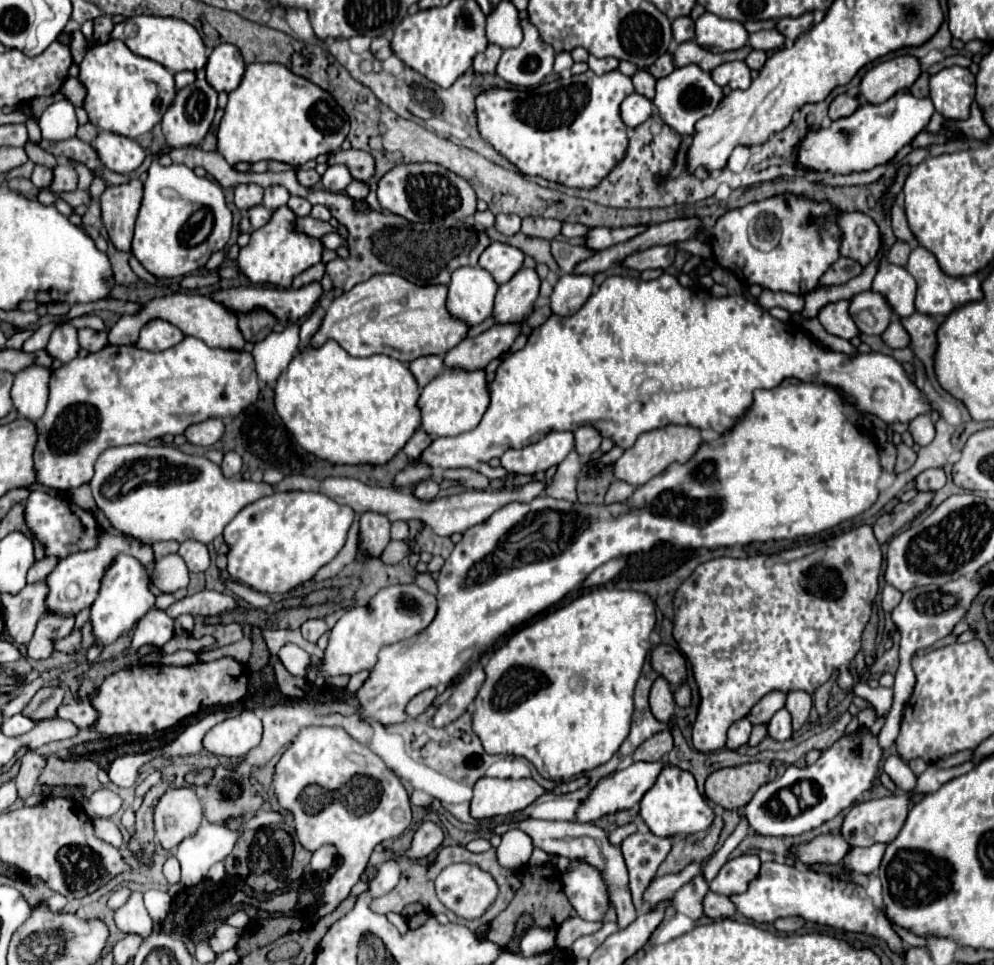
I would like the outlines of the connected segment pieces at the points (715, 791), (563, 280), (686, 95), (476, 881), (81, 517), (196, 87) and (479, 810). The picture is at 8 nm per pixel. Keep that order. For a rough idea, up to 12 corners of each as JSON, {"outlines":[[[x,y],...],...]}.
{"outlines":[[[760,761],[718,769],[706,779],[706,797],[740,809],[758,787],[776,779]],[[568,273],[550,295],[556,315],[574,315],[592,295],[592,275]],[[698,65],[658,79],[654,105],[676,133],[714,113],[722,87]],[[454,863],[436,879],[440,901],[478,919],[498,895],[490,873]],[[32,491],[26,523],[46,555],[98,541],[92,513],[70,497]],[[206,79],[176,93],[162,117],[168,147],[198,147],[218,93]],[[534,779],[474,785],[470,815],[490,819],[532,805],[544,789]]]}

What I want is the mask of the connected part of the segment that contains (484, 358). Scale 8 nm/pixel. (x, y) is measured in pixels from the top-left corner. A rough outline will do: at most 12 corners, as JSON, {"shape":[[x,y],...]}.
{"shape":[[494,325],[446,353],[446,367],[484,369],[510,349],[520,325]]}

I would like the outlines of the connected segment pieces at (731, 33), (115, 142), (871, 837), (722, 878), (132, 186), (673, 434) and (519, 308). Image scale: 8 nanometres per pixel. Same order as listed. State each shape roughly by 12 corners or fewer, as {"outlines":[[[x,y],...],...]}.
{"outlines":[[[704,13],[696,21],[696,43],[712,53],[744,47],[740,21]],[[100,131],[100,161],[116,173],[132,173],[146,159],[134,139]],[[910,795],[856,803],[840,835],[852,847],[890,843]],[[754,853],[732,859],[714,877],[710,891],[744,893],[760,871]],[[142,181],[102,193],[102,221],[112,245],[132,249]],[[700,429],[642,433],[614,465],[616,479],[644,485],[702,445]],[[536,269],[498,287],[496,323],[524,321],[540,291]]]}

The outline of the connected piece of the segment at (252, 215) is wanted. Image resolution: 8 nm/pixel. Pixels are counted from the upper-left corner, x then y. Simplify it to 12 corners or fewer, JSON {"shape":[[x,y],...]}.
{"shape":[[264,205],[246,211],[252,229],[268,223],[272,211]]}

